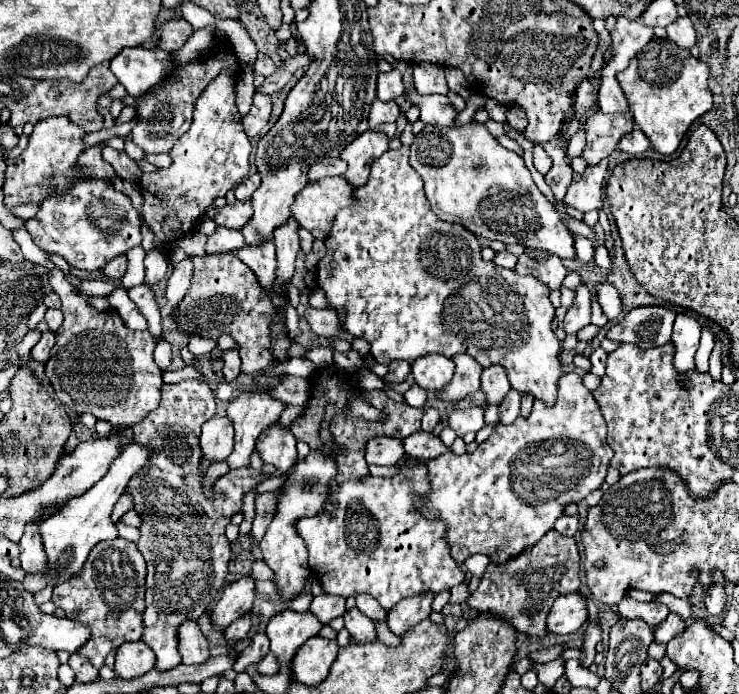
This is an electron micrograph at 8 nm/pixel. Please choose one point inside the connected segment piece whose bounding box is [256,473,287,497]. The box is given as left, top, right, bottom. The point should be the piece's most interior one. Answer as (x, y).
(271, 485)

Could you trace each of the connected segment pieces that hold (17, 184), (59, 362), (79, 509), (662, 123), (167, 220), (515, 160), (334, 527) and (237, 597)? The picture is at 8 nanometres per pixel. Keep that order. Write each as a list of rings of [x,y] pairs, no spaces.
[[[64,115],[36,123],[24,153],[16,159],[6,159],[8,173],[6,173],[4,187],[2,187],[6,195],[4,205],[8,209],[12,209],[14,205],[22,205],[22,203],[40,205],[40,199],[44,199],[48,191],[54,191],[54,189],[66,191],[72,179],[80,179],[82,175],[78,175],[74,167],[76,167],[78,155],[84,151],[84,143],[82,143],[84,135],[86,131],[82,127],[76,127],[74,123],[68,123]]]
[[[24,227],[12,229],[14,241],[22,247],[26,261],[42,265],[50,275],[52,291],[62,301],[64,323],[56,333],[56,347],[52,347],[46,363],[46,375],[58,393],[58,401],[74,413],[92,413],[100,421],[108,421],[112,429],[128,429],[142,421],[160,403],[162,371],[152,359],[156,341],[148,331],[132,331],[114,311],[96,311],[66,281],[64,273],[32,243]]]
[[[130,441],[122,449],[122,453],[110,463],[108,473],[96,483],[96,487],[88,489],[80,499],[70,499],[56,515],[52,515],[50,519],[46,519],[40,525],[42,543],[44,543],[44,549],[48,555],[48,571],[56,571],[58,583],[68,581],[74,573],[78,573],[82,569],[88,553],[92,551],[92,547],[96,543],[118,537],[118,529],[110,519],[112,509],[114,509],[116,501],[120,499],[120,495],[124,493],[128,481],[138,471],[142,471],[142,467],[148,463],[150,453],[152,453],[150,447],[146,447],[138,441]]]
[[[652,39],[630,63],[630,67],[626,71],[622,71],[618,75],[622,91],[630,103],[630,111],[634,115],[634,121],[638,123],[638,127],[642,129],[642,133],[650,139],[652,147],[662,153],[662,155],[672,155],[684,133],[688,131],[688,127],[704,113],[708,113],[712,109],[712,95],[708,89],[708,65],[702,63],[700,59],[692,57],[690,51],[684,51],[676,45],[672,45],[672,41],[668,39]]]
[[[224,71],[224,75],[218,75],[198,97],[192,127],[184,137],[180,137],[180,143],[172,147],[172,165],[140,177],[140,193],[144,199],[142,219],[154,233],[158,251],[166,253],[176,237],[192,233],[194,225],[206,215],[214,199],[224,197],[248,173],[252,145],[244,133],[242,119],[234,103],[234,87],[234,73]]]
[[[468,123],[464,127],[432,127],[426,125],[422,133],[414,137],[410,147],[410,163],[424,179],[424,191],[432,205],[432,211],[446,223],[458,223],[464,229],[472,231],[476,237],[486,241],[502,243],[520,243],[526,249],[542,249],[554,253],[562,259],[574,259],[574,239],[564,227],[558,211],[552,207],[546,195],[540,193],[536,183],[530,177],[520,155],[504,149],[484,125]]]
[[[406,455],[396,463],[396,467],[400,471],[394,477],[366,475],[362,479],[332,487],[320,515],[304,517],[296,523],[296,529],[308,549],[308,563],[312,565],[312,571],[316,573],[326,593],[352,597],[354,593],[362,591],[372,595],[386,611],[390,611],[404,597],[420,595],[424,591],[434,591],[438,595],[440,591],[452,589],[464,581],[464,573],[452,561],[450,547],[444,539],[446,523],[440,519],[428,521],[420,507],[414,505],[414,499],[420,497],[420,493],[430,491],[426,461]]]
[[[242,577],[224,589],[210,615],[210,623],[216,631],[226,631],[232,621],[244,617],[246,611],[250,611],[254,603],[254,583],[256,581],[250,577]]]

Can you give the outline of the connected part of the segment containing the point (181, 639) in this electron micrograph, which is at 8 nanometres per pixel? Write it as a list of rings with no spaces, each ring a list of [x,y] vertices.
[[[188,619],[180,625],[178,631],[178,651],[182,657],[184,665],[194,665],[194,663],[204,663],[210,657],[208,649],[208,639],[202,635],[198,629],[196,621]]]

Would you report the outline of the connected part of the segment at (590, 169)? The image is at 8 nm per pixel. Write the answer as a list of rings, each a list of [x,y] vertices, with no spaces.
[[[602,159],[596,165],[588,165],[582,177],[570,183],[564,203],[584,213],[592,209],[600,209],[602,207],[602,187],[604,187],[608,173],[610,173],[608,159]]]

